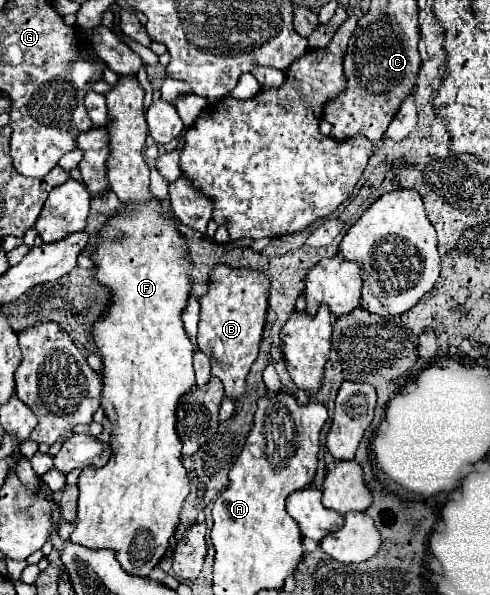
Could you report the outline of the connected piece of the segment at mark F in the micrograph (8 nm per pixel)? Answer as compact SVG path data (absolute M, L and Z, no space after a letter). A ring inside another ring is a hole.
M120 77L120 81L112 87L110 93L106 93L106 103L108 103L108 111L110 111L110 117L114 119L110 123L108 133L110 133L110 159L108 159L108 181L110 181L110 189L118 195L120 201L124 201L124 211L110 219L106 223L106 227L100 231L100 243L98 243L98 249L96 253L92 255L94 263L96 263L96 279L104 285L104 287L110 287L112 291L112 303L110 303L110 309L106 311L106 315L100 319L100 323L94 323L94 339L96 339L96 345L98 345L98 351L102 355L102 361L104 361L104 371L102 371L102 407L104 407L104 413L106 417L112 421L112 435L110 435L110 447L112 447L112 457L110 457L110 463L102 469L92 469L92 467L86 467L82 469L80 473L80 479L78 479L78 487L80 487L80 497L78 497L78 521L76 521L76 529L72 531L70 535L70 541L76 543L76 545L82 545L82 547L90 547L90 549L112 549L116 553L116 559L118 563L122 565L122 569L128 573L128 575L138 575L138 577L148 577L150 571L158 565L158 561L164 557L164 553L168 551L168 545L170 545L170 537L174 535L174 529L180 521L180 511L182 511L182 503L188 495L188 477L186 477L186 469L182 467L182 457L180 457L180 451L182 451L182 443L178 441L178 435L176 435L176 405L178 405L178 399L180 395L184 395L186 391L190 391L190 387L194 387L196 379L194 379L194 367L192 367L192 357L194 357L194 349L192 349L192 343L184 331L184 323L182 323L182 311L186 307L186 301L188 301L188 293L190 293L190 279L188 279L188 273L192 269L192 263L190 263L190 257L186 253L186 245L184 245L184 237L180 235L178 231L178 225L176 221L172 221L166 211L164 211L164 205L162 201L154 199L148 191L148 185L150 185L150 169L148 165L144 163L144 141L146 141L146 135L148 135L148 125L146 125L146 119L144 119L144 107L142 107L142 101L144 101L144 89L140 87L138 79L136 77Z

